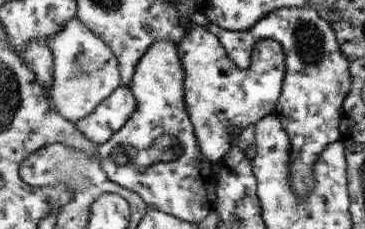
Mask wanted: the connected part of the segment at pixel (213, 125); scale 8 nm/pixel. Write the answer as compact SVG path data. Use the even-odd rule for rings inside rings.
M195 26L187 31L184 38L176 43L177 51L181 51L181 63L185 63L185 103L189 103L189 115L193 115L193 127L199 140L201 152L214 163L221 161L233 147L237 137L245 127L256 124L265 116L273 114L283 90L285 75L285 54L282 45L274 39L261 39L252 54L252 61L247 69L238 68L232 62L220 39L204 26Z

